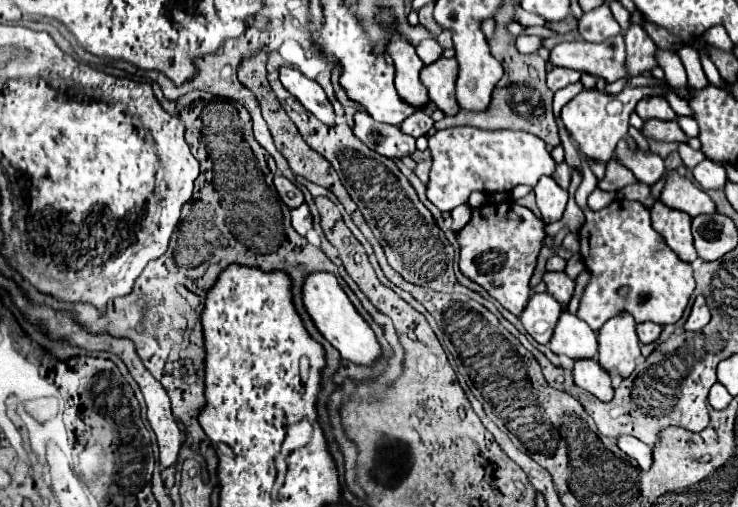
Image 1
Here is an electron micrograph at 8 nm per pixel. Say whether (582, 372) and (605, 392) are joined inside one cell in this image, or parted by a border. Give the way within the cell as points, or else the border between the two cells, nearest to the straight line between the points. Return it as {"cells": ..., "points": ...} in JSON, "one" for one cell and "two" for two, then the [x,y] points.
{"cells":"one","points":[[592,384]]}

